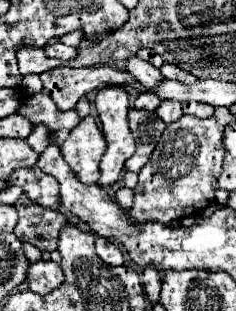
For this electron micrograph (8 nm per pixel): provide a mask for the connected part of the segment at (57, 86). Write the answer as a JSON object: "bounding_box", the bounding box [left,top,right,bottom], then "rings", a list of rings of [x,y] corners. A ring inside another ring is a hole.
{"bounding_box":[40,66,146,110],"rings":[[[98,66],[98,68],[52,68],[40,74],[44,90],[56,102],[60,110],[72,110],[76,102],[86,96],[90,90],[102,86],[134,86],[138,90],[146,90],[140,86],[130,74],[120,72],[114,66]]]}

